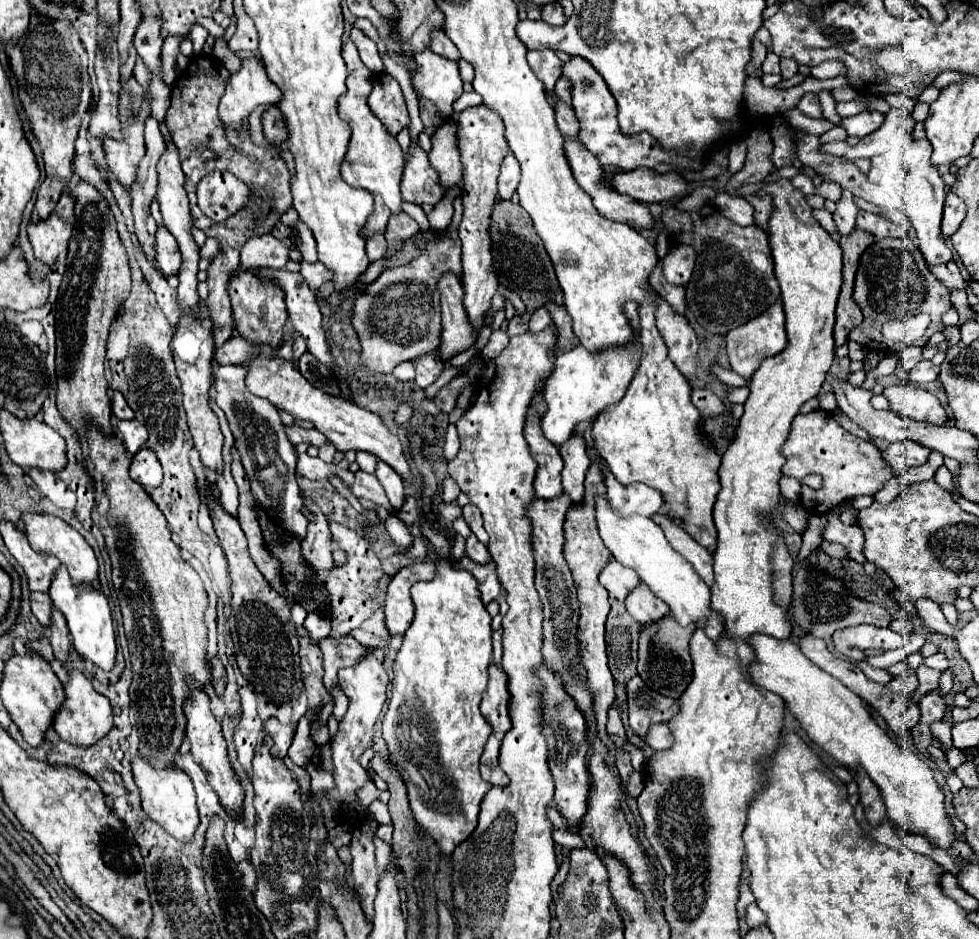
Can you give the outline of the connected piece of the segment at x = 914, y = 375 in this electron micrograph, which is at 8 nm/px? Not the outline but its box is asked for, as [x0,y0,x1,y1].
[909,360,939,386]

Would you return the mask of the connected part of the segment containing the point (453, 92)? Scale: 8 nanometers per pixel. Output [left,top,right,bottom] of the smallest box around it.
[413,50,463,134]

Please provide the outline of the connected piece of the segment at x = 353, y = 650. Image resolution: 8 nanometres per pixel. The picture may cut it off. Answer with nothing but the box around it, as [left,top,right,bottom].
[319,636,367,692]

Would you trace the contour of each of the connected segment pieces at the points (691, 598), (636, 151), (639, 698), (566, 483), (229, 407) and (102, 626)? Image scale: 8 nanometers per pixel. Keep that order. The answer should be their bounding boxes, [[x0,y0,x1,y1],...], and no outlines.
[[595,496,721,638],[561,56,691,170],[627,676,679,738],[559,434,591,506],[213,366,309,538],[49,564,117,670]]

